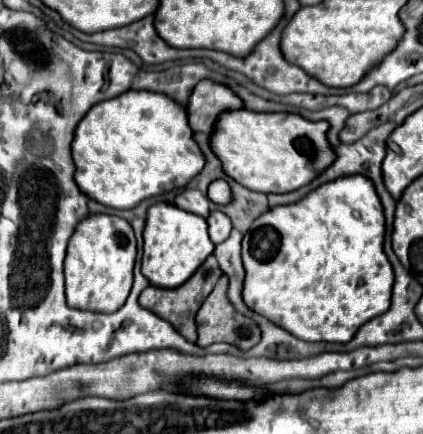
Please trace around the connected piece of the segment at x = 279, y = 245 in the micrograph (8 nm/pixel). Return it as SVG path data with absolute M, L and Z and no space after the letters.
M342 176L290 205L274 206L260 216L242 240L246 270L242 300L256 314L304 342L348 342L356 330L390 306L392 266L384 254L384 212L370 178Z

